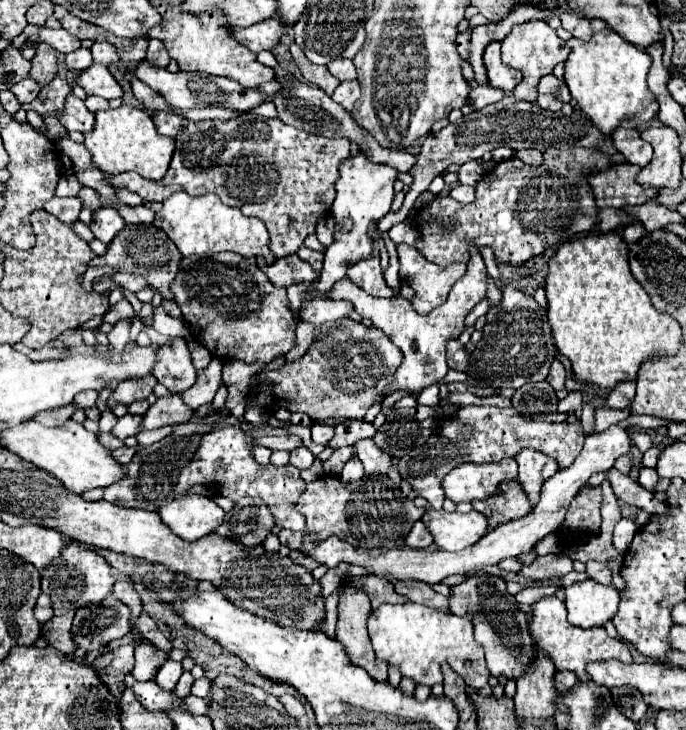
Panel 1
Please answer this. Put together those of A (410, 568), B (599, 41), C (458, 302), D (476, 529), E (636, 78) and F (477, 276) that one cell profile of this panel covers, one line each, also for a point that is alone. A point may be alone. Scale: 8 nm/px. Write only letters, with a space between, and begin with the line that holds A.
A
B E
C F
D

